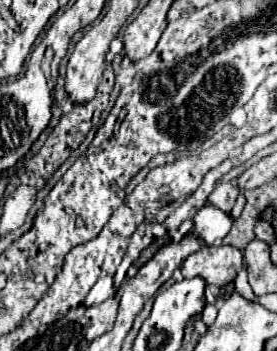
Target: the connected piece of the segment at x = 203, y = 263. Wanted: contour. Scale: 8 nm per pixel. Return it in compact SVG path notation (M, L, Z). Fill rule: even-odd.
M231 245L203 247L183 261L181 273L185 279L203 277L207 285L223 287L235 279L241 265L243 265L243 255L239 249Z

